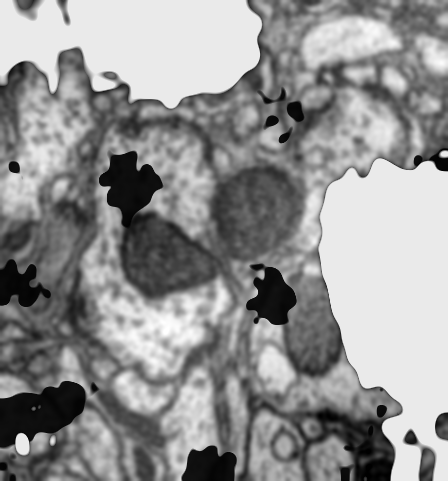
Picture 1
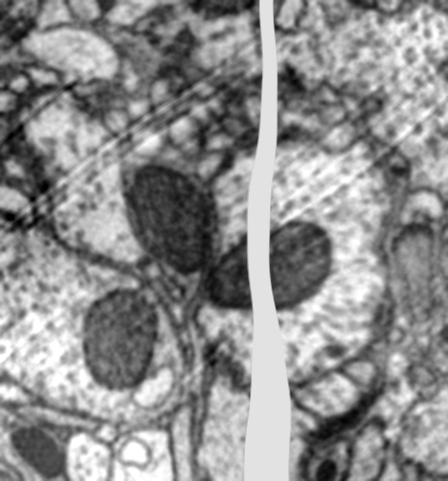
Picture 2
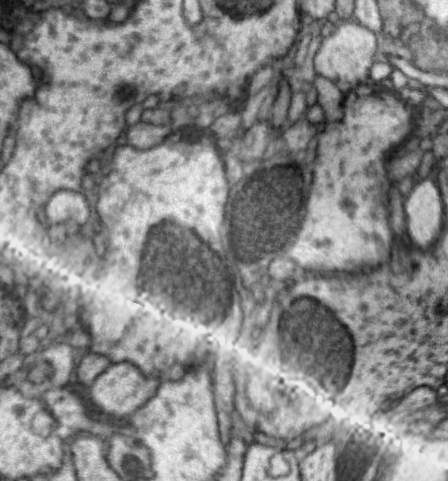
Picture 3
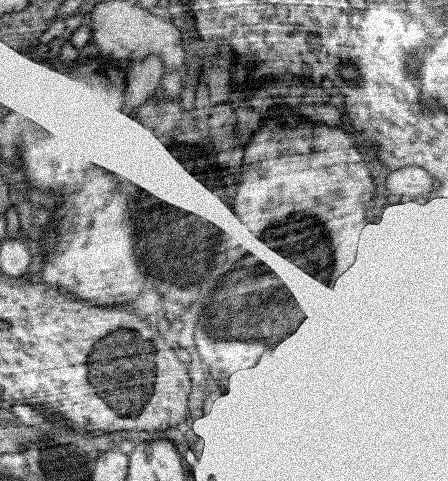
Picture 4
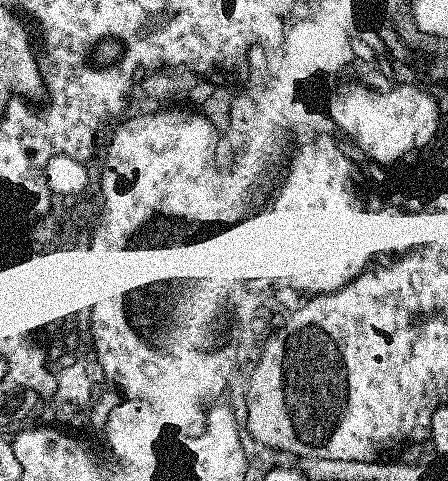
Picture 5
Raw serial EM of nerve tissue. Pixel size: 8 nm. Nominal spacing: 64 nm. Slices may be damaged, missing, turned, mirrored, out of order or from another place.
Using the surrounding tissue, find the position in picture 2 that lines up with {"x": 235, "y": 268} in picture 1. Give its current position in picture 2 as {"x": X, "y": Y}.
{"x": 200, "y": 284}

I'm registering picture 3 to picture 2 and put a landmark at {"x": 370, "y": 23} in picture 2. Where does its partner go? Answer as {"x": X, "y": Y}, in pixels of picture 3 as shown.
{"x": 114, "y": 30}

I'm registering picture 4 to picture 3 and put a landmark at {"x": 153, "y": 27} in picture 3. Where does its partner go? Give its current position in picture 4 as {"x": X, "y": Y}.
{"x": 328, "y": 0}

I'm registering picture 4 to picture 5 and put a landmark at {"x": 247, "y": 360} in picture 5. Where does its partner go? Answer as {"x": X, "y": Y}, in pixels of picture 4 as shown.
{"x": 186, "y": 358}

